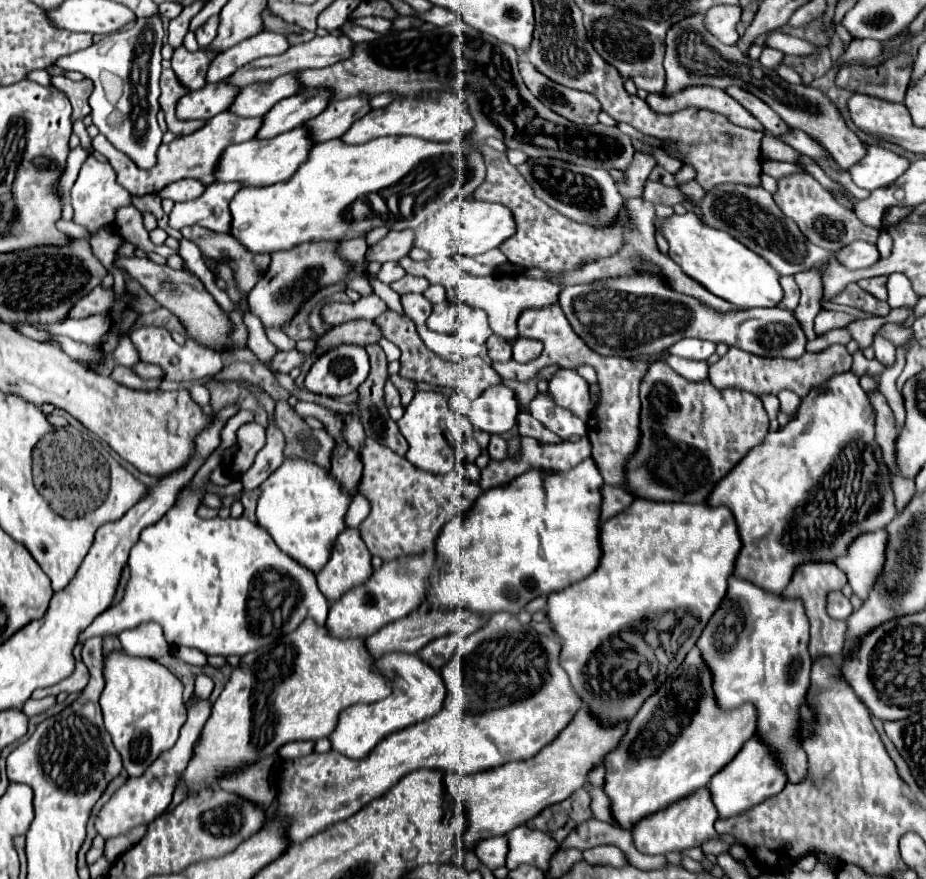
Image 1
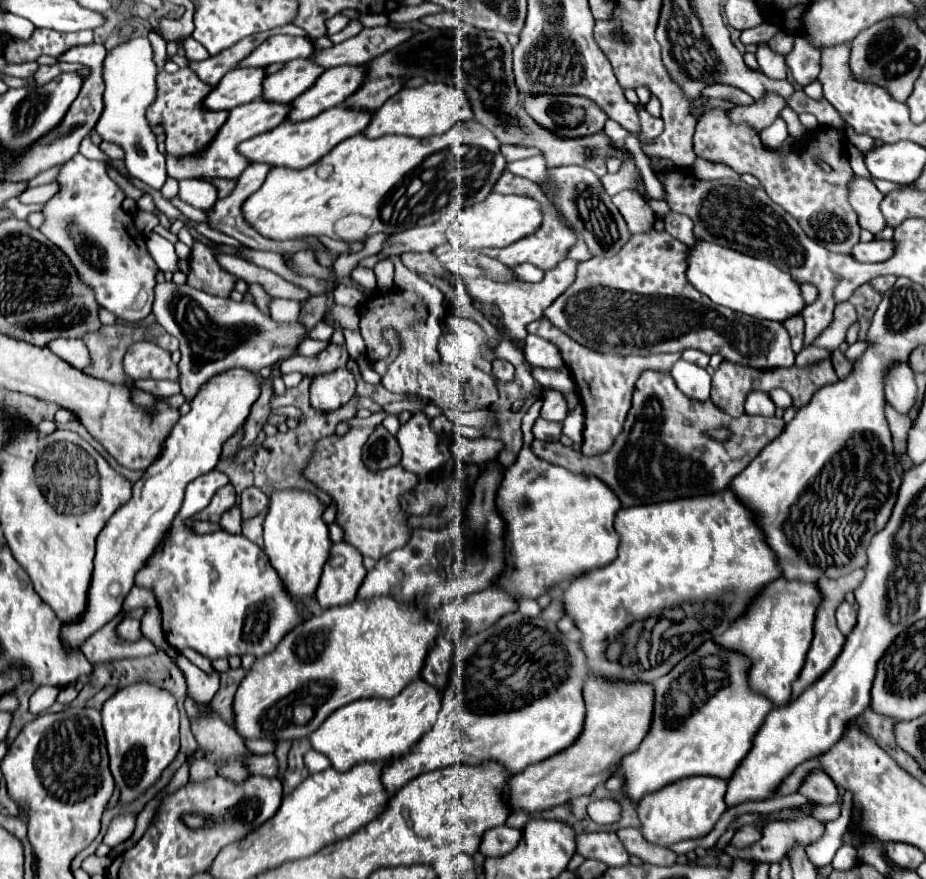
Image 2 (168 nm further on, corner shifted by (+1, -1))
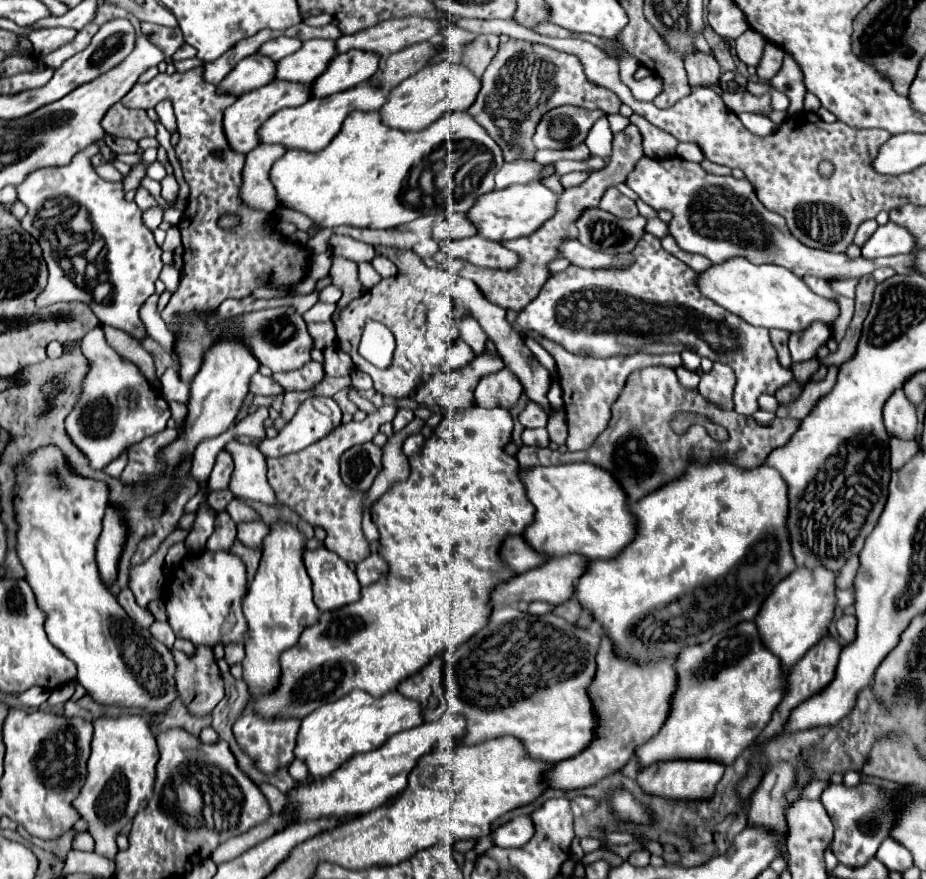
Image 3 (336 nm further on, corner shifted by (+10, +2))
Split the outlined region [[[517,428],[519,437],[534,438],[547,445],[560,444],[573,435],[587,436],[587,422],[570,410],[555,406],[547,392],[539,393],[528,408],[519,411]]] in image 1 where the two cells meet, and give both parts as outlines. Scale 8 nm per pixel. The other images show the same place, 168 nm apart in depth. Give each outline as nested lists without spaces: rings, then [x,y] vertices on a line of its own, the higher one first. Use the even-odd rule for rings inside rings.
[[[547,392],[539,393],[528,407],[535,420],[541,422],[544,428],[550,430],[563,441],[573,435],[577,438],[587,436],[587,422],[571,414],[570,410],[555,406]]]
[[[528,408],[519,411],[517,417],[517,428],[519,437],[534,438],[535,441],[543,442],[547,445],[560,444],[563,439],[550,432],[542,426],[541,422],[535,420]]]

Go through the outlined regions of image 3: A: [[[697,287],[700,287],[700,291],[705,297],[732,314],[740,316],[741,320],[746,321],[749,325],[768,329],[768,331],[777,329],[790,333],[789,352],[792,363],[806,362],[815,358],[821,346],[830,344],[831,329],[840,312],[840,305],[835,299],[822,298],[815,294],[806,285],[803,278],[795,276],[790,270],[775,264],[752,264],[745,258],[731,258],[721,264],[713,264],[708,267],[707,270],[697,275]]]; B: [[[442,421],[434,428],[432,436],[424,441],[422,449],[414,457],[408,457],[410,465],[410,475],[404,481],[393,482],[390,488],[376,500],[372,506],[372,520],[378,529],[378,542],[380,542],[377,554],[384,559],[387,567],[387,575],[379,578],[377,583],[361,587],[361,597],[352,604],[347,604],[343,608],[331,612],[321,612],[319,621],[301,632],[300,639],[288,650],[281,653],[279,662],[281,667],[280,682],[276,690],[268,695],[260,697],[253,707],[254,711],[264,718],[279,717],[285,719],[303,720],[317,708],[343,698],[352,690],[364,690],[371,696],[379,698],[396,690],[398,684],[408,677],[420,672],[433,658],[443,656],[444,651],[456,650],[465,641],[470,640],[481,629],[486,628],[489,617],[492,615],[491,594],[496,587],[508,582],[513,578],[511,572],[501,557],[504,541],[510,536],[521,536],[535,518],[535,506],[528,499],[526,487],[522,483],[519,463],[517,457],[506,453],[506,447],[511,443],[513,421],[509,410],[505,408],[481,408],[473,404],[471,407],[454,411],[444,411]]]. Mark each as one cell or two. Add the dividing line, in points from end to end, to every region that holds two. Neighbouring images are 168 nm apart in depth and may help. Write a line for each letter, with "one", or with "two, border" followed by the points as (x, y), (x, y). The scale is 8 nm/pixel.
A: two, border (830, 329), (823, 322), (814, 321), (802, 331), (795, 331), (790, 334)
B: one

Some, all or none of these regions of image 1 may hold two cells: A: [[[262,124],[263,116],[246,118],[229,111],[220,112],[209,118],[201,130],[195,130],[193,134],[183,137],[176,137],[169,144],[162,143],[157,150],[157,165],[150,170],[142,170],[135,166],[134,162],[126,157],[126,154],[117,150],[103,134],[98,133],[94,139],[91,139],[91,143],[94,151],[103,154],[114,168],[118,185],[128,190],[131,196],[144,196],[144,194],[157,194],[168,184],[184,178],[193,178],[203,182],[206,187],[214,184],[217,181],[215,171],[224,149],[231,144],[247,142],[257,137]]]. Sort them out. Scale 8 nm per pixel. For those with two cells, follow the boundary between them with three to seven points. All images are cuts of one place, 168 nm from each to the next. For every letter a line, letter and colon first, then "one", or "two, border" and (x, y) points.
A: one

